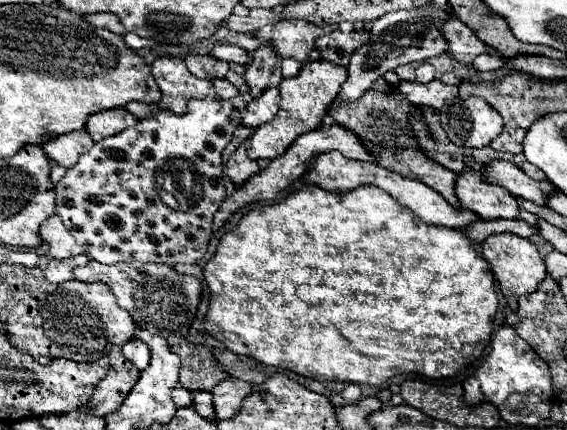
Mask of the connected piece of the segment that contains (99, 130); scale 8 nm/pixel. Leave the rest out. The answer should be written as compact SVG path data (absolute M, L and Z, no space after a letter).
M124 107L116 109L106 109L100 113L92 113L86 117L86 131L94 141L102 141L110 135L116 135L132 125L136 125L138 119L128 113Z

